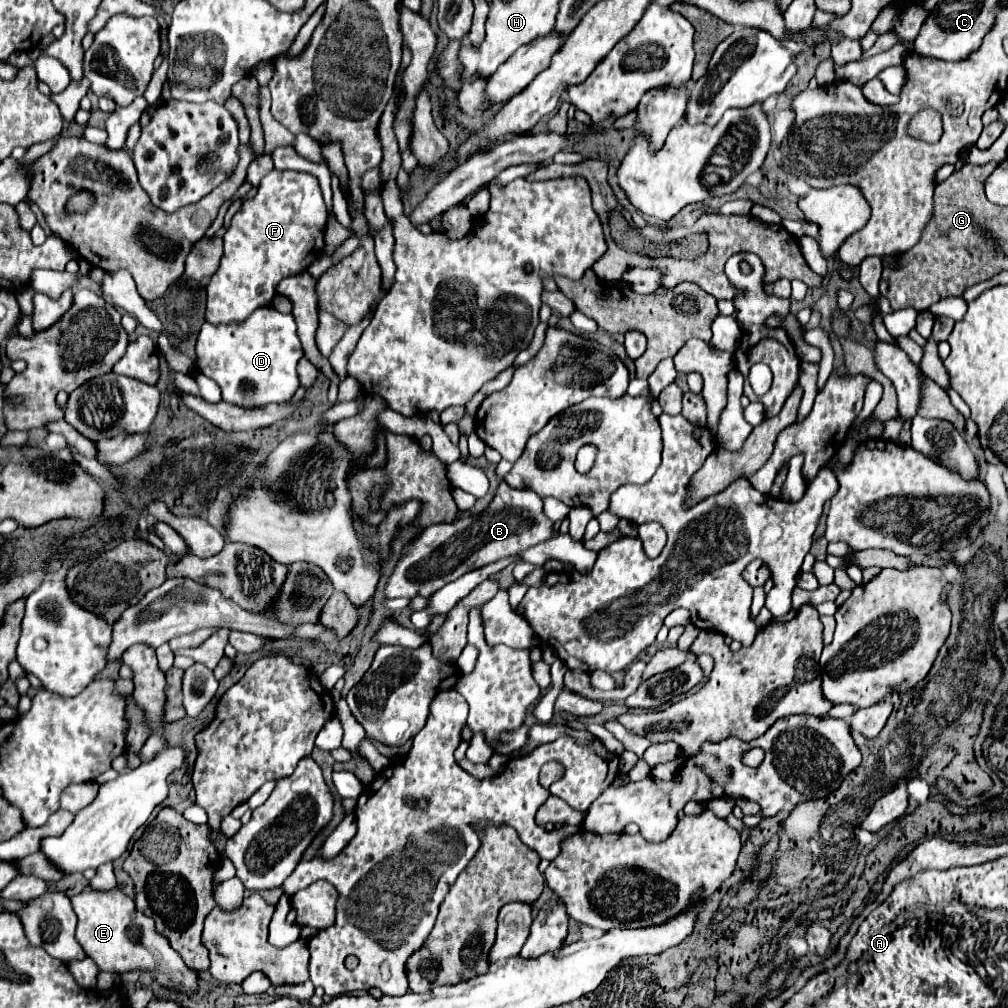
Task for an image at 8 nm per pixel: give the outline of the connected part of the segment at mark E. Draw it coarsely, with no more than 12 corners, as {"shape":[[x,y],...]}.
{"shape":[[120,888],[70,900],[76,938],[102,970],[150,970],[198,990],[152,918]]}

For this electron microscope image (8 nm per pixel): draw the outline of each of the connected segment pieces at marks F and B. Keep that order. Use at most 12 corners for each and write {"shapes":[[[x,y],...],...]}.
{"shapes":[[[268,172],[224,234],[206,320],[242,322],[324,254],[318,180]],[[500,482],[478,516],[428,526],[386,596],[430,598],[554,536],[534,490]]]}

